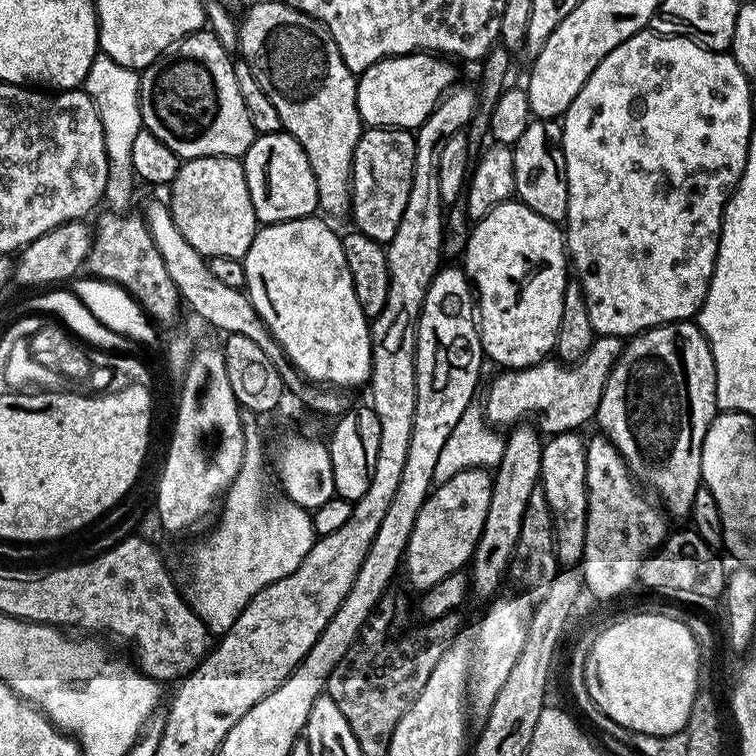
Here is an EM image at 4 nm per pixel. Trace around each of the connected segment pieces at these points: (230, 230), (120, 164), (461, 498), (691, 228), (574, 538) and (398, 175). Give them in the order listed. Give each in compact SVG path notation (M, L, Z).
M233 156L185 160L170 185L168 205L182 236L201 256L243 259L260 227L250 200L243 161Z
M98 54L90 66L82 85L98 110L98 118L102 122L104 145L108 155L108 190L107 199L113 200L113 205L124 206L131 198L132 192L128 187L134 181L130 150L134 146L134 138L144 128L140 113L140 72L135 68L118 66L109 56Z
M482 468L459 472L450 478L450 482L435 485L414 522L414 530L402 561L403 571L408 571L408 580L414 587L419 590L433 588L442 582L442 578L461 571L471 561L486 522L491 493L492 476Z
M645 30L626 38L626 42L622 42L622 46L610 50L610 54L606 54L606 58L602 58L602 62L598 62L594 74L590 74L590 78L586 78L582 90L578 90L578 98L574 98L574 102L570 102L570 106L565 110L562 117L562 127L564 129L562 146L566 158L566 182L568 183L566 255L570 261L571 271L574 273L575 279L579 280L584 291L586 311L590 314L590 326L594 326L597 336L631 338L637 332L645 332L648 328L656 328L659 324L675 324L678 320L691 321L699 313L700 307L704 305L704 299L716 269L716 255L720 245L720 227L724 225L724 206L728 203L729 196L736 191L736 183L742 178L746 158L748 157L750 138L754 135L754 128L752 128L752 88L748 84L751 84L750 78L738 66L738 62L734 62L734 58L727 51L712 52L709 48L694 43L693 40L678 38L677 36L659 36L657 32Z
M579 431L558 432L543 441L542 470L538 487L546 494L550 506L556 558L561 565L576 566L584 559L586 546L586 510L588 491L586 490L586 440Z
M368 128L361 131L360 141L354 150L352 163L352 211L355 231L366 234L366 238L376 240L387 246L402 222L402 210L406 210L406 198L410 198L410 186L414 174L414 154L416 153L415 135L407 128Z

